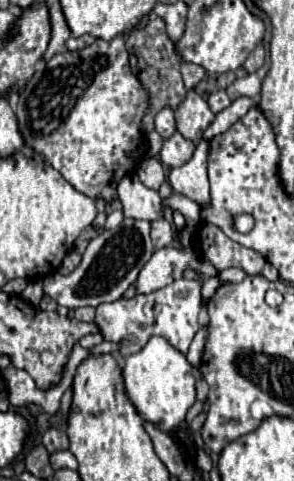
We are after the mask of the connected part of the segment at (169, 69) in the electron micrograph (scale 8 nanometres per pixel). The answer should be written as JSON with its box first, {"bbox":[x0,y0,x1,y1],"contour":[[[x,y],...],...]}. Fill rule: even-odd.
{"bbox":[127,16,187,134],"contour":[[[151,16],[147,26],[141,28],[141,30],[133,30],[129,36],[127,36],[127,52],[129,52],[129,60],[131,60],[131,68],[135,72],[135,76],[143,82],[143,86],[149,90],[151,94],[151,108],[147,112],[147,116],[143,118],[141,122],[141,130],[145,134],[153,132],[153,122],[155,122],[155,116],[161,108],[169,106],[171,110],[175,110],[181,102],[183,102],[183,96],[187,94],[185,86],[183,86],[183,78],[181,78],[181,62],[177,58],[177,52],[175,52],[175,44],[171,42],[171,38],[167,36],[167,30],[165,30],[165,24],[163,24],[163,18],[159,16]]]}

